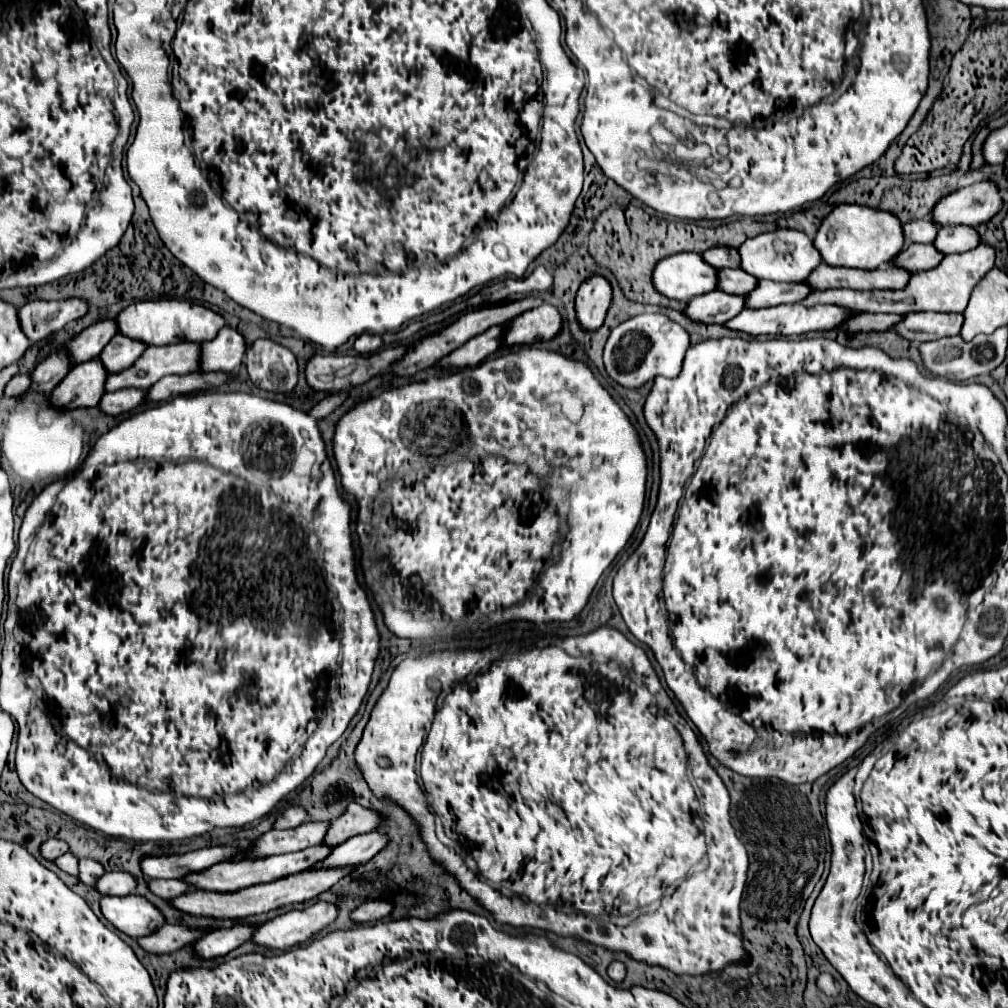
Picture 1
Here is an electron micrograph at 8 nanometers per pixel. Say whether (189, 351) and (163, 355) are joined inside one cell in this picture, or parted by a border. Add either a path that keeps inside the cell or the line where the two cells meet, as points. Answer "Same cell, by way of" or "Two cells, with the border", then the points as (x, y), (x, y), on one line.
Same cell, by way of (175, 352)

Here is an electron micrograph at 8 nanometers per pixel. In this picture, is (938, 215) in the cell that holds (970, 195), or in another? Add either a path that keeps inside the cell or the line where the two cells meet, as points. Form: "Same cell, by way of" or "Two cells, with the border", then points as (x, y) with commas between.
Same cell, by way of (955, 211)

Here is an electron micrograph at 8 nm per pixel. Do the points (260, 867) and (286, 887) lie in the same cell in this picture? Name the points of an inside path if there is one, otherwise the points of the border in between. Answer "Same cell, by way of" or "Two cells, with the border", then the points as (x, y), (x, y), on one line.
Two cells, with the border (196, 889), (222, 893), (237, 891), (245, 889), (247, 886), (274, 882), (279, 878), (289, 876), (289, 874), (301, 873), (303, 870), (317, 866)

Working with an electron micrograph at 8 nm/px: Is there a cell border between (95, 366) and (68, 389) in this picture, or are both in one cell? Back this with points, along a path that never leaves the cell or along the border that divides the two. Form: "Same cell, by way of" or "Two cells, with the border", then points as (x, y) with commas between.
Same cell, by way of (84, 377)

